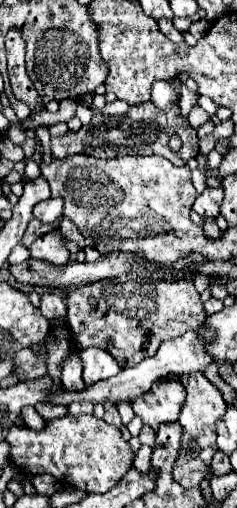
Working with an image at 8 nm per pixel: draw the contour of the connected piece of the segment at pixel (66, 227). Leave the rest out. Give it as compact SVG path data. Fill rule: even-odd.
M62 217L62 223L60 223L58 227L60 227L60 231L62 231L70 241L76 241L76 243L80 245L80 249L85 248L86 245L84 237L70 219Z

